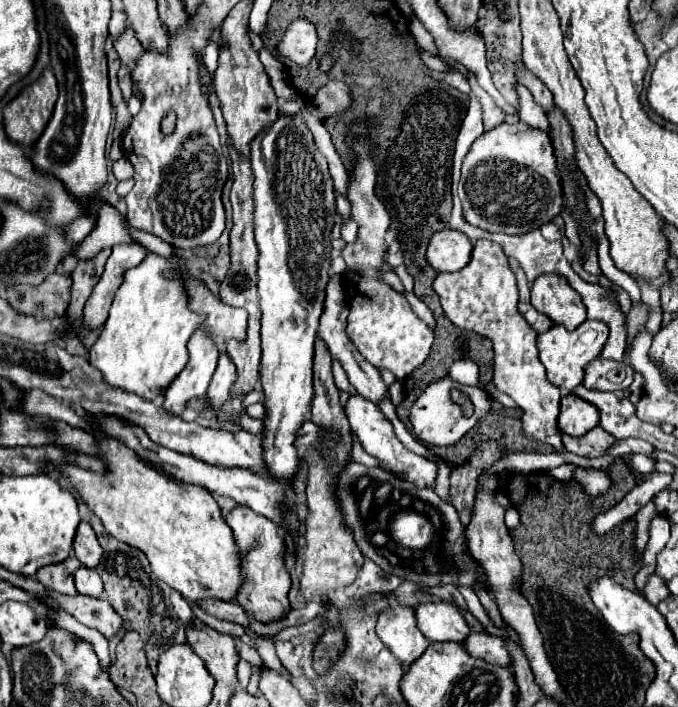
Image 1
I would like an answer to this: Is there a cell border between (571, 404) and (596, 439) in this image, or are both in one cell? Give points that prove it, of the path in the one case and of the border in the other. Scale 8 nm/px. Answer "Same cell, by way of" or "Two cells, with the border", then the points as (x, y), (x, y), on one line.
Two cells, with the border (561, 432), (573, 435), (574, 437), (581, 437), (599, 426)

